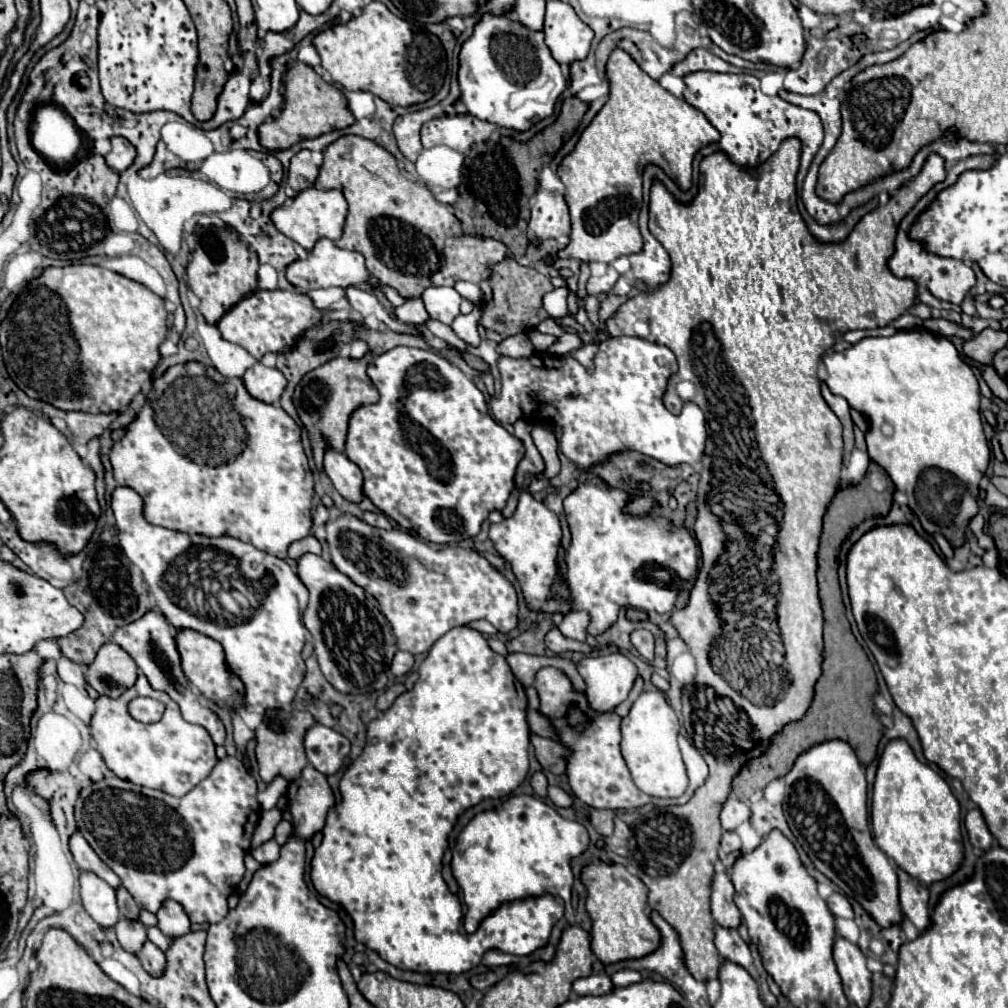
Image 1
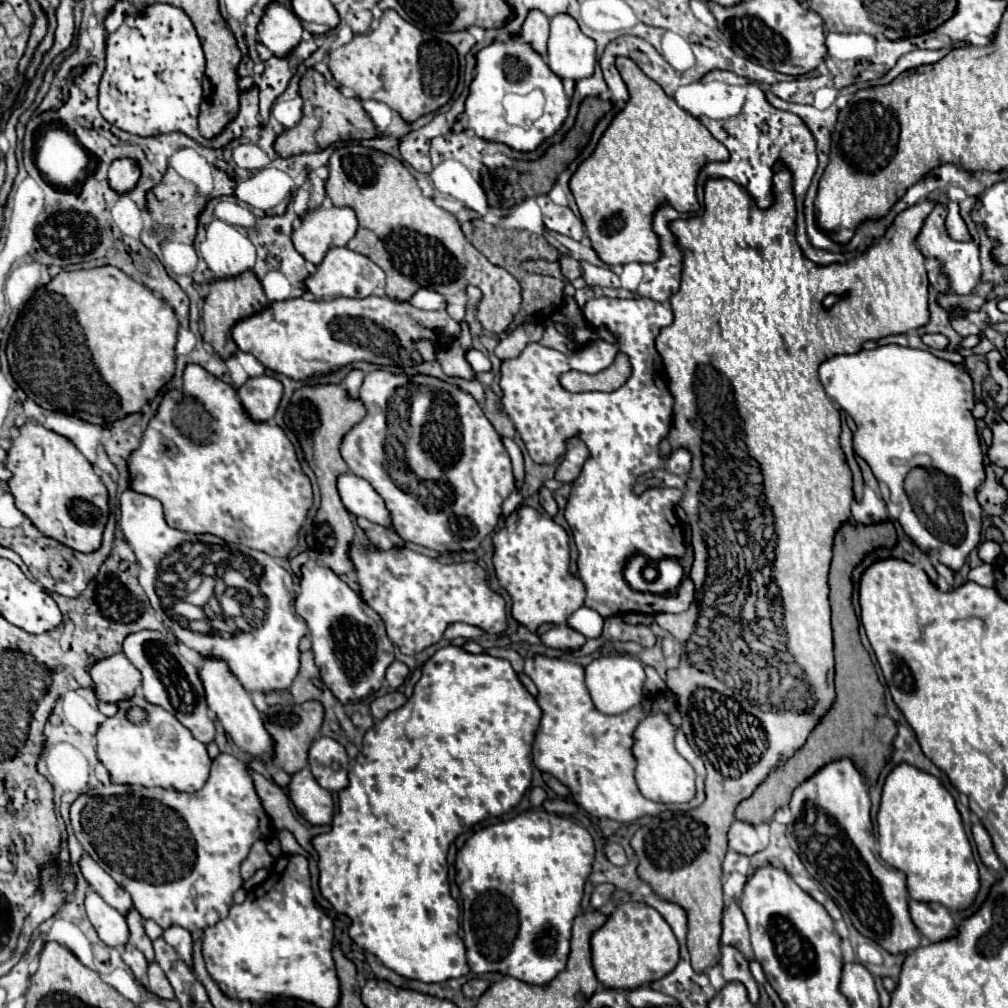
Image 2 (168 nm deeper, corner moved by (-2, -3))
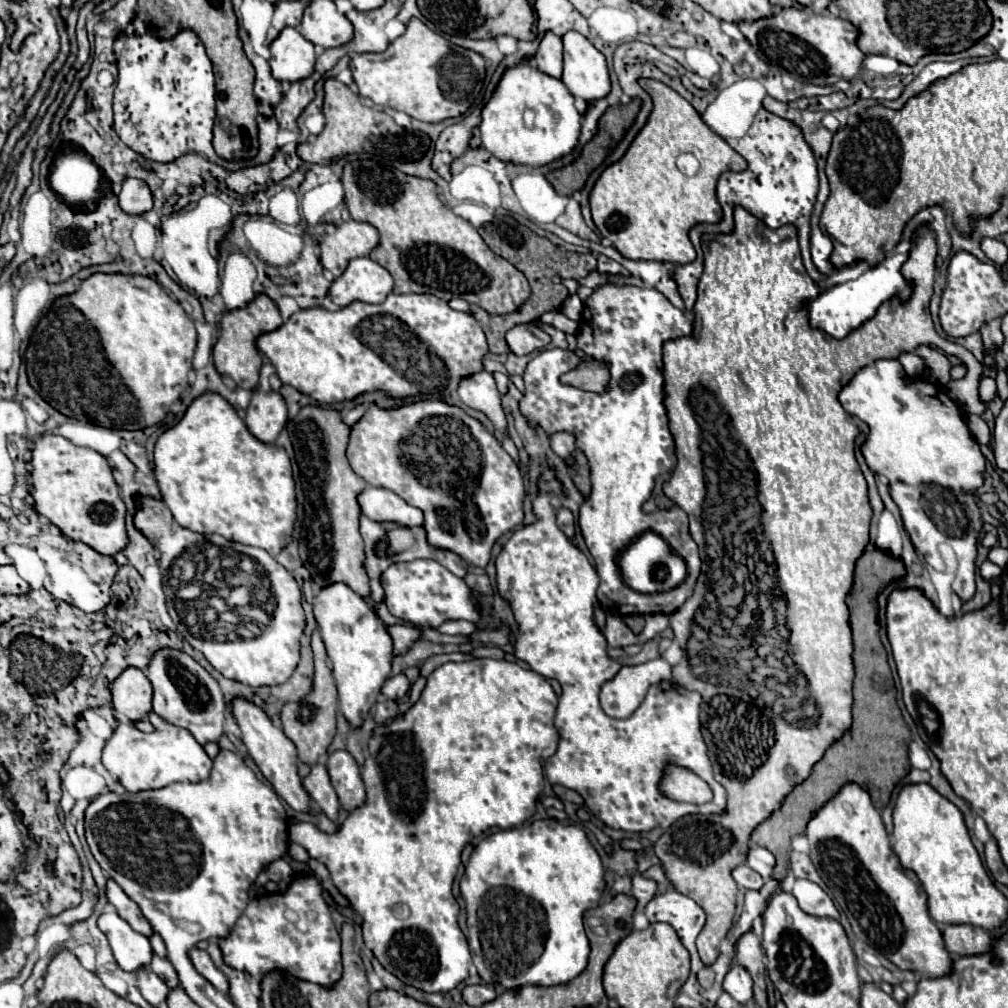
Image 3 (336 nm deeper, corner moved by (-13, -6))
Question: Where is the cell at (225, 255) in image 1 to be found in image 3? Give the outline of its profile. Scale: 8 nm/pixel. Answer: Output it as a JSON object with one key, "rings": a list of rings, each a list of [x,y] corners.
{"rings":[[[264,294],[256,296],[246,308],[226,312],[220,320],[222,334],[220,334],[218,342],[214,344],[214,352],[212,352],[214,368],[218,370],[218,374],[224,374],[224,376],[232,378],[238,388],[254,390],[258,386],[258,376],[260,376],[260,368],[262,368],[262,354],[256,346],[256,340],[258,340],[258,336],[262,336],[266,332],[272,332],[280,326],[282,326],[280,310]]]}

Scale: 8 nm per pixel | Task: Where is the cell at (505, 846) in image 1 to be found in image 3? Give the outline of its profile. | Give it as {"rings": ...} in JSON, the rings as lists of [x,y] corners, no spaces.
{"rings":[[[548,818],[484,838],[474,848],[460,880],[460,892],[466,902],[470,952],[482,960],[474,962],[480,978],[486,984],[500,984],[504,990],[516,990],[528,984],[556,986],[576,978],[586,968],[590,954],[582,918],[586,910],[598,906],[604,884],[602,860],[579,825],[562,826],[558,820]]]}

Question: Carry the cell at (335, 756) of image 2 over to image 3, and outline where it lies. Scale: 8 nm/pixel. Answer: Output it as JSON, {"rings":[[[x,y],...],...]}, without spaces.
{"rings":[[[338,750],[328,756],[328,774],[344,810],[356,810],[366,802],[366,790],[358,764],[348,752]]]}

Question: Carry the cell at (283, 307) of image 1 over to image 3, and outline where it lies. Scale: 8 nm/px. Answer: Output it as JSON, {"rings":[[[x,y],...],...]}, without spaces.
{"rings":[[[390,294],[382,304],[352,302],[338,312],[324,308],[300,310],[278,330],[262,334],[256,344],[274,364],[284,384],[294,386],[298,392],[308,394],[326,406],[354,400],[356,396],[374,390],[380,390],[394,400],[426,394],[422,388],[440,388],[440,394],[446,396],[456,392],[462,378],[482,372],[482,358],[488,354],[488,342],[480,324],[472,316],[452,310],[446,300],[432,294]]]}

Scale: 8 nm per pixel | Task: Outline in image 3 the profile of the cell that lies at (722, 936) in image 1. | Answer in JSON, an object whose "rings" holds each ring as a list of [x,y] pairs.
{"rings":[[[732,966],[724,978],[724,990],[740,1004],[752,1000],[752,978],[742,966]]]}

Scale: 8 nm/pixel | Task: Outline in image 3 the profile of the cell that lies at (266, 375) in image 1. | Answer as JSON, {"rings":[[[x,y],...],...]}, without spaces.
{"rings":[[[254,390],[250,406],[246,410],[244,424],[250,434],[264,444],[274,444],[282,426],[286,424],[286,402],[276,392]]]}

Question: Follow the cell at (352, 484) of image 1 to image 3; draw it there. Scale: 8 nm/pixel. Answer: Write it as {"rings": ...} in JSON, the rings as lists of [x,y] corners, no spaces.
{"rings":[[[368,486],[360,498],[362,514],[366,514],[374,522],[396,522],[400,526],[422,526],[424,514],[422,510],[410,506],[404,502],[398,494],[386,490],[386,488],[374,488]]]}

